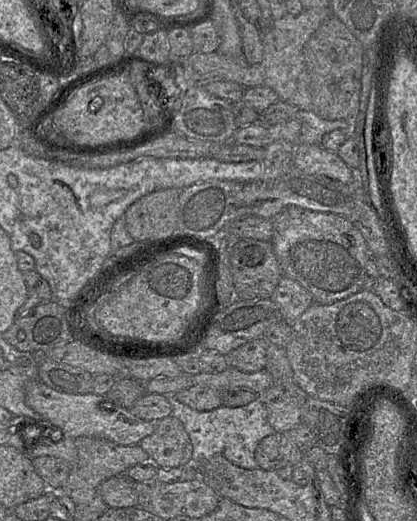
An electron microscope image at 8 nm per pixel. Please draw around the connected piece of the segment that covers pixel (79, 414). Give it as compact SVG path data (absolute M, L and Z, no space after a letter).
M33 380L27 383L25 387L25 403L35 412L39 413L42 419L60 429L65 437L96 437L112 441L119 445L130 446L138 445L143 438L151 435L155 429L156 422L142 420L133 414L129 408L116 407L111 400L104 398L104 396L95 393L64 393L48 387L40 380Z

